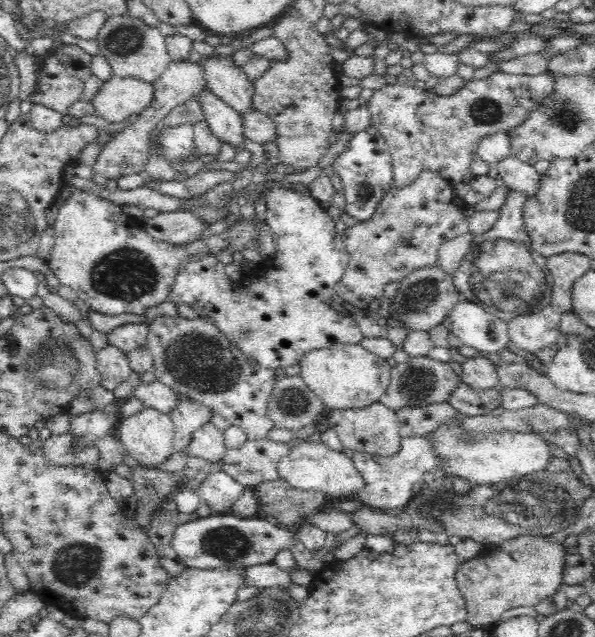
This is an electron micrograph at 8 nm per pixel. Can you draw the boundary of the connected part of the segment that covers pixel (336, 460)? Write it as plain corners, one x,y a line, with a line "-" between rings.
303,442
289,449
285,457
277,463
279,477
298,490
320,491
329,497
352,498
365,487
365,480
355,468
353,460
343,452
329,448
324,442

